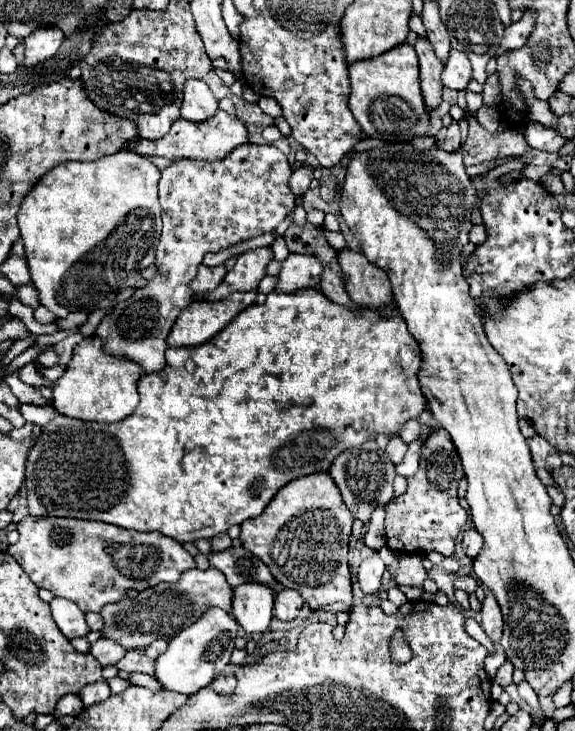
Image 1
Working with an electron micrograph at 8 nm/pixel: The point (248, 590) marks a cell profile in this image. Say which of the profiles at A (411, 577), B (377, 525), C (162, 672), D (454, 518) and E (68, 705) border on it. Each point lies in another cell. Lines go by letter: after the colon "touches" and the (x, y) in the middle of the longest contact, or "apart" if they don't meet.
A: apart
B: apart
C: touches (235, 619)
D: apart
E: apart

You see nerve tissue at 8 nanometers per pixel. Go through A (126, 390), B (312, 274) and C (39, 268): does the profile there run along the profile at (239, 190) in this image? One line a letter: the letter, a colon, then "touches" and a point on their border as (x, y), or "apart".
A: touches (118, 355)
B: apart
C: touches (158, 197)

